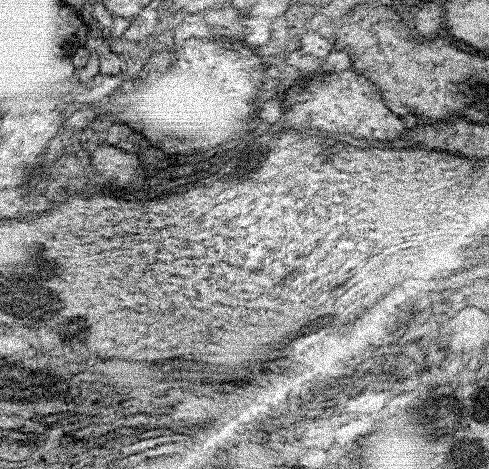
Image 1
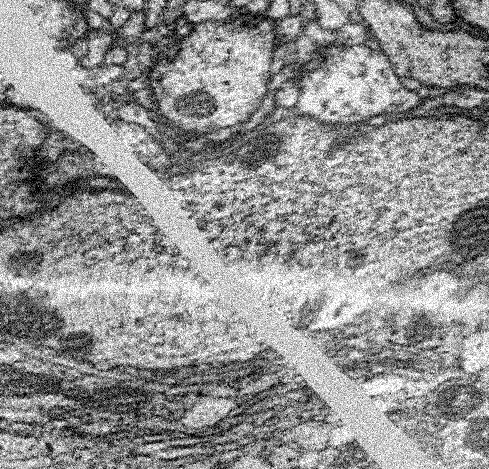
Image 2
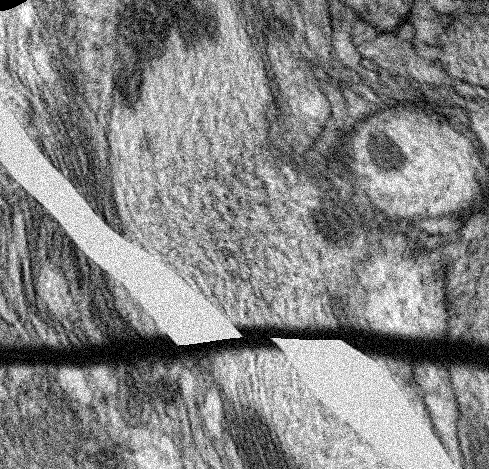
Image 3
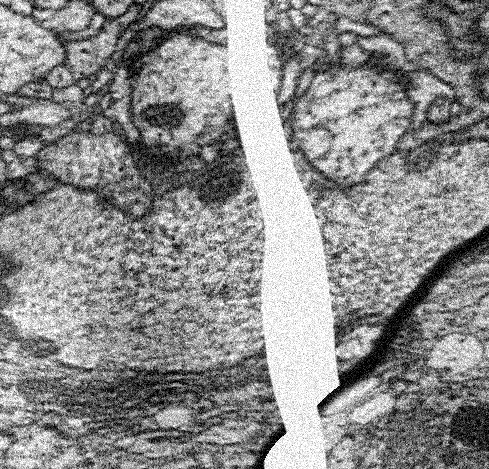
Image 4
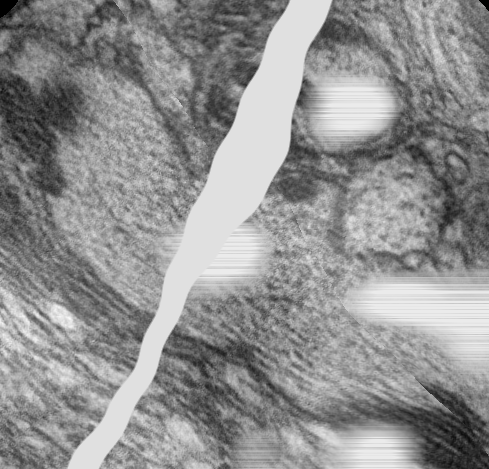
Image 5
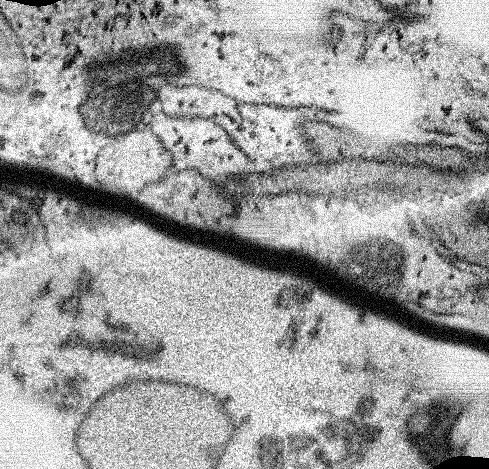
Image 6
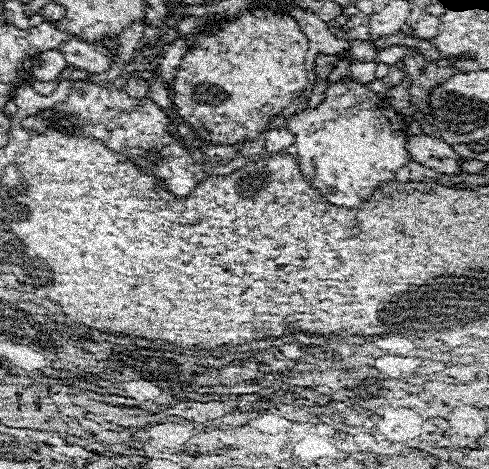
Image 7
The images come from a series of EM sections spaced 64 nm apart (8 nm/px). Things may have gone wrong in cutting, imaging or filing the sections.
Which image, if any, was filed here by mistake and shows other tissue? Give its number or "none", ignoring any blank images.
6

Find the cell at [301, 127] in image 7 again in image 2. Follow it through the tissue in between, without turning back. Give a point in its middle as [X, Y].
[339, 88]

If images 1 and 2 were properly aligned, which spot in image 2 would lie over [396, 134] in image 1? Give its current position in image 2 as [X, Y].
[408, 106]

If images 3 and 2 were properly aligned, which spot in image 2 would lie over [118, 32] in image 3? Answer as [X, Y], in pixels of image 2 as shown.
[18, 344]

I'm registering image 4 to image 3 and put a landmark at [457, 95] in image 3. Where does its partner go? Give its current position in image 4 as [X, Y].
[138, 24]

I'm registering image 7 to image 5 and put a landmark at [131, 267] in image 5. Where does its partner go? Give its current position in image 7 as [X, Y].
[170, 312]

